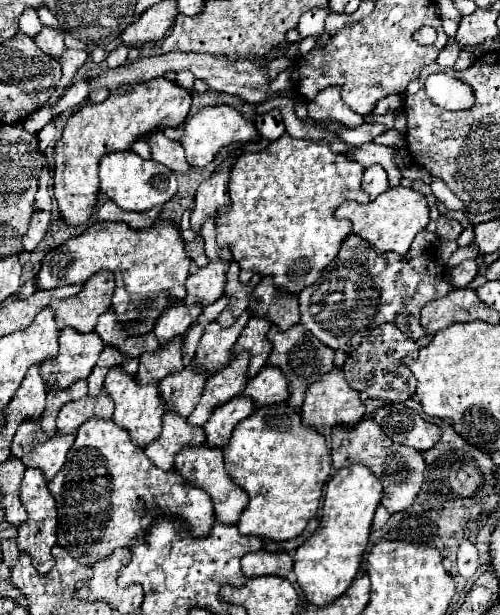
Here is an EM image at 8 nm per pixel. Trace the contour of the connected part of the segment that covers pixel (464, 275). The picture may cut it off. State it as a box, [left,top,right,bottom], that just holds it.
[449,260,479,288]

